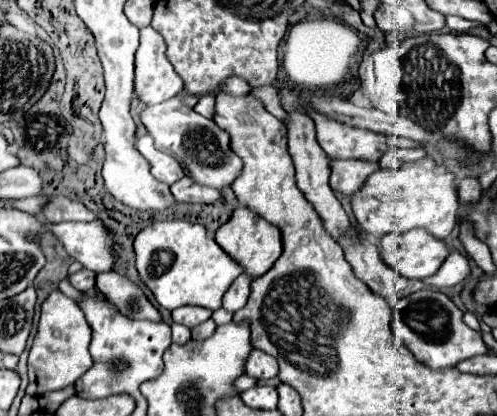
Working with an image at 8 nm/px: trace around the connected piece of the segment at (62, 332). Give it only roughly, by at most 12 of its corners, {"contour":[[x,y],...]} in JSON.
{"contour":[[61,290],[41,304],[26,394],[75,384],[91,328]]}

